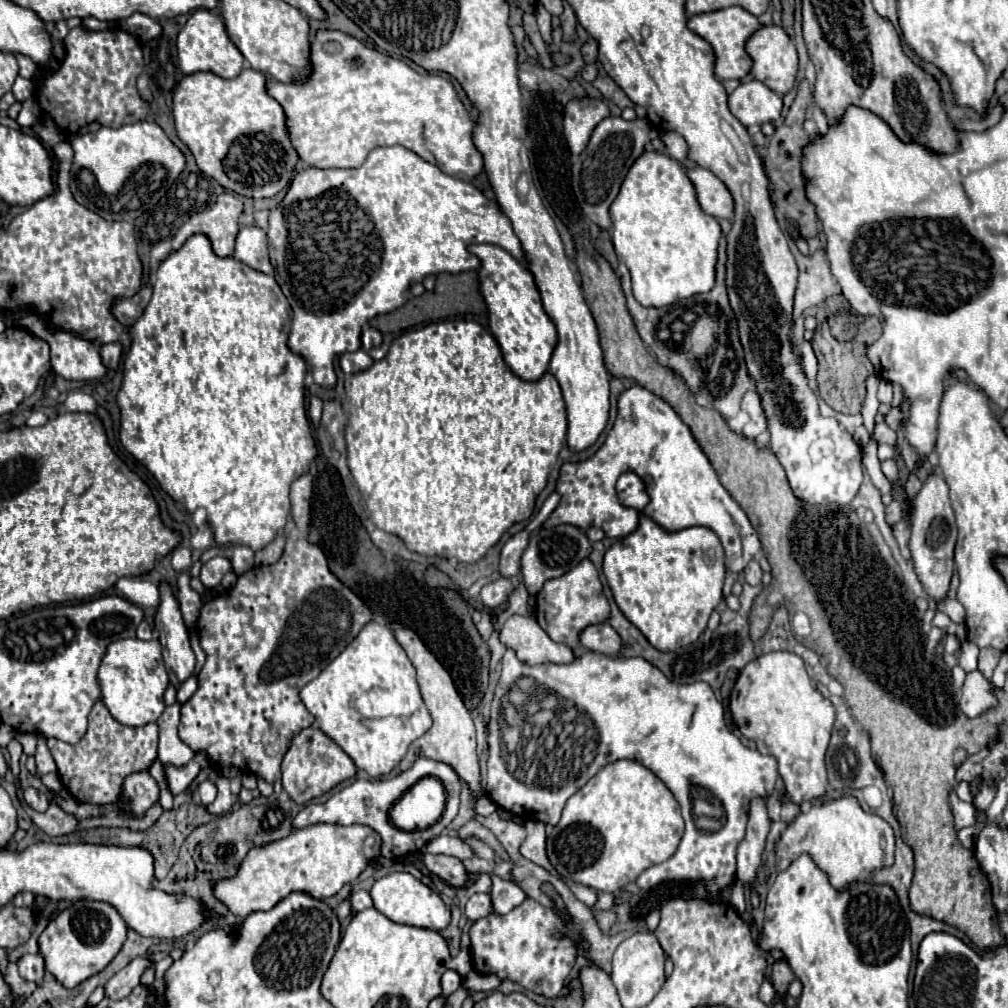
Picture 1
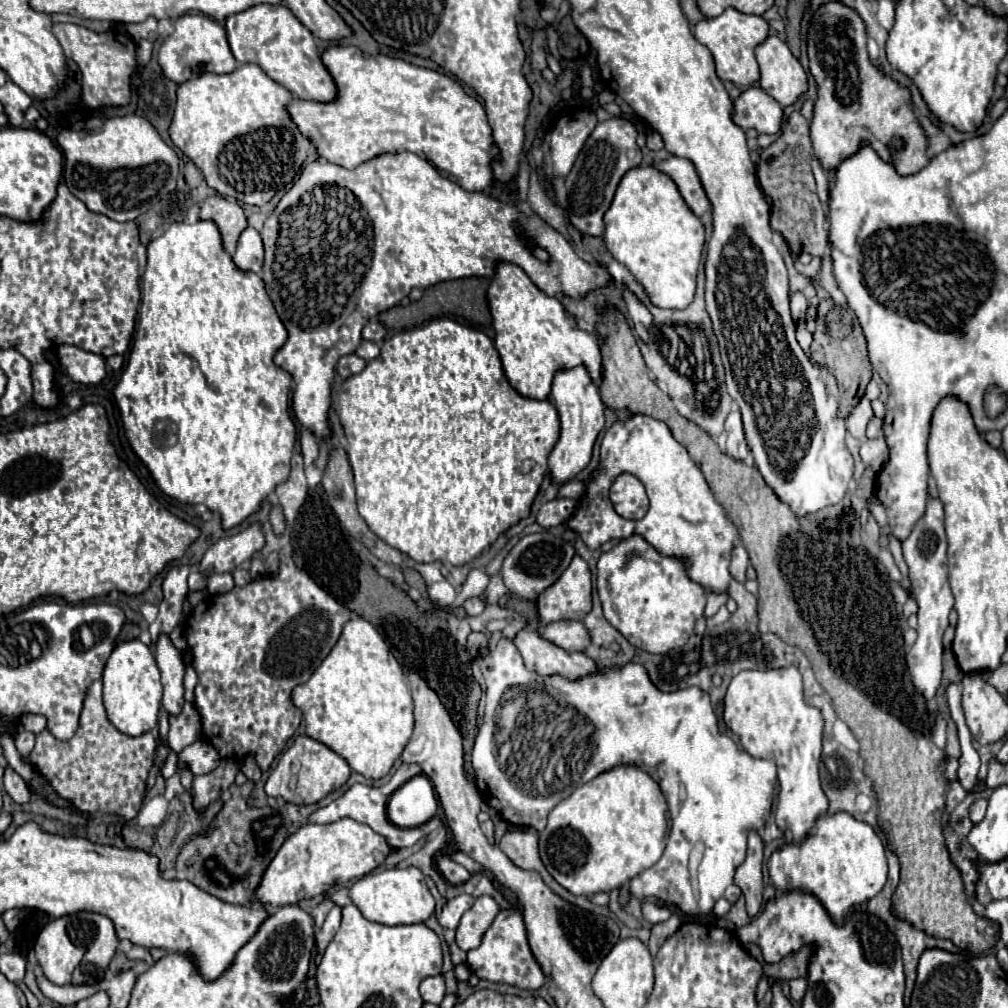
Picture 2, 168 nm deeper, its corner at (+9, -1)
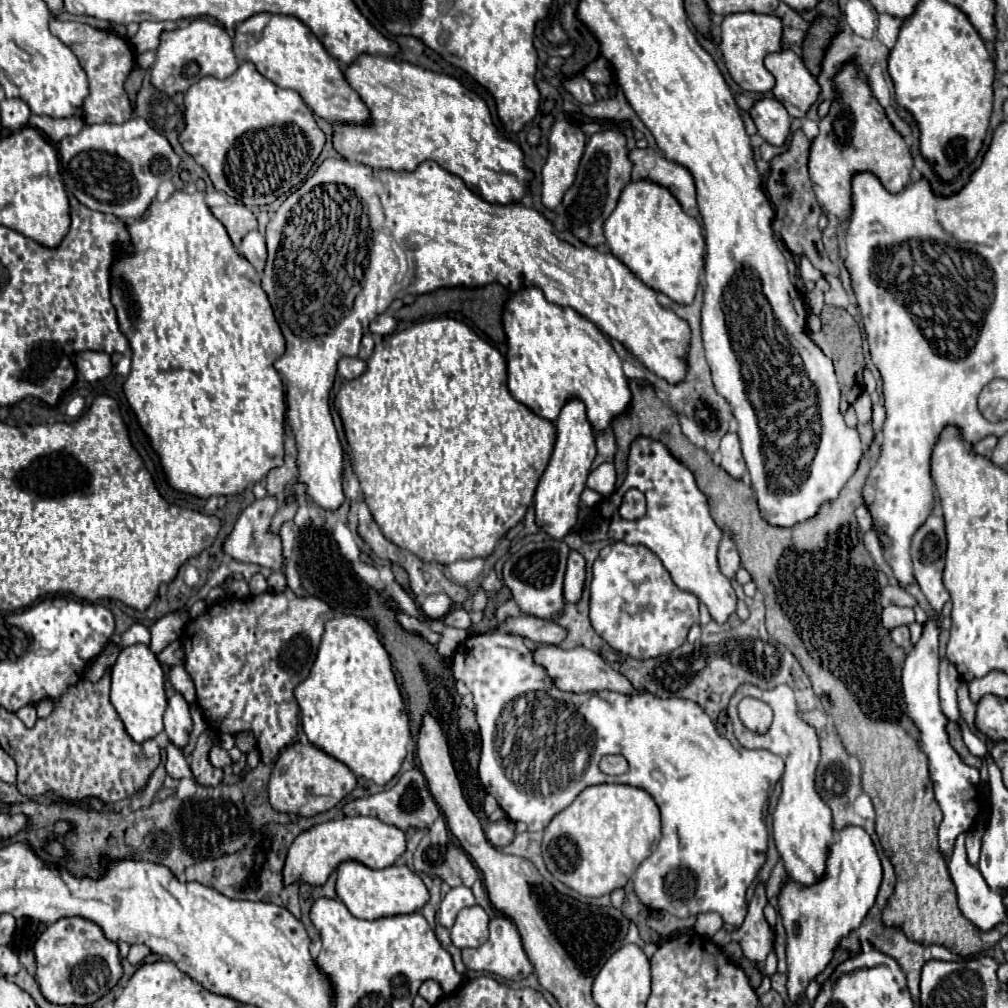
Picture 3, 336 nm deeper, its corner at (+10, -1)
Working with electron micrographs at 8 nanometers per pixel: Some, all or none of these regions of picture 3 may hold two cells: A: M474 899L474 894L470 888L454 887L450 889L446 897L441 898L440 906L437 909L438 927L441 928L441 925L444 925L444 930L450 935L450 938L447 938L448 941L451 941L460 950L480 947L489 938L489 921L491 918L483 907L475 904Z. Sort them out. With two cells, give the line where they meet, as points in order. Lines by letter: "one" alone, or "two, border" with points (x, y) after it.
A: two, border (474, 904), (466, 906), (455, 917), (448, 931)

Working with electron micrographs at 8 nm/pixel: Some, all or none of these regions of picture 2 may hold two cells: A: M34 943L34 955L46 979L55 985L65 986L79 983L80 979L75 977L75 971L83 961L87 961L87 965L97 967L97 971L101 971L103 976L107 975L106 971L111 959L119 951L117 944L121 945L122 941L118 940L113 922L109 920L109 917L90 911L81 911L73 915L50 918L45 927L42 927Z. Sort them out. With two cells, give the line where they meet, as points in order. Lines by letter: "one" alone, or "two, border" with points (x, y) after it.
A: one

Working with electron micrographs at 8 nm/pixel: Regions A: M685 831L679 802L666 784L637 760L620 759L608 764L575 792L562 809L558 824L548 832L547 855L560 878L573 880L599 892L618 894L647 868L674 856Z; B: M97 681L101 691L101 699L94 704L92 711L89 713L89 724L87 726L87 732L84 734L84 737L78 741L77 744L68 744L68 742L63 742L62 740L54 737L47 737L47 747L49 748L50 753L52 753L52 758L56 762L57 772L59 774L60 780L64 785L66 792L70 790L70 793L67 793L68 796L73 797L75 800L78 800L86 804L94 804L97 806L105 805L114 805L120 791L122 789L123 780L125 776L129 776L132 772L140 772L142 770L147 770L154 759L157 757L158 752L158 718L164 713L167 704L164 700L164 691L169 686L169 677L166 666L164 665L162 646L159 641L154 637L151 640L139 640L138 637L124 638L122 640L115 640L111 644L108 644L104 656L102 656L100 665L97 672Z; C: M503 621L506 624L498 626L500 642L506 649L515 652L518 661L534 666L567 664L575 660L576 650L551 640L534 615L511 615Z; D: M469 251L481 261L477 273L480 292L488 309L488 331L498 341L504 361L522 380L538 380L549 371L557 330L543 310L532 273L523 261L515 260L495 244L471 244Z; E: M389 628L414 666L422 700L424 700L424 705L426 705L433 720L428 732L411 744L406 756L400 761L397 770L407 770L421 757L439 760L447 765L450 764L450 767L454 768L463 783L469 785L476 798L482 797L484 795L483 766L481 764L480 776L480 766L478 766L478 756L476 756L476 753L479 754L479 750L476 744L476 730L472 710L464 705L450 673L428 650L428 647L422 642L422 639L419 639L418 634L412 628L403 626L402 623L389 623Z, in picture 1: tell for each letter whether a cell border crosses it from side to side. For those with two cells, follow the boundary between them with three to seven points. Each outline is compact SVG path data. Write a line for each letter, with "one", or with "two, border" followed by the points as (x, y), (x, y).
A: one
B: two, border (100, 699), (107, 711), (124, 725), (137, 726), (149, 721), (156, 722)
C: one
D: one
E: one

